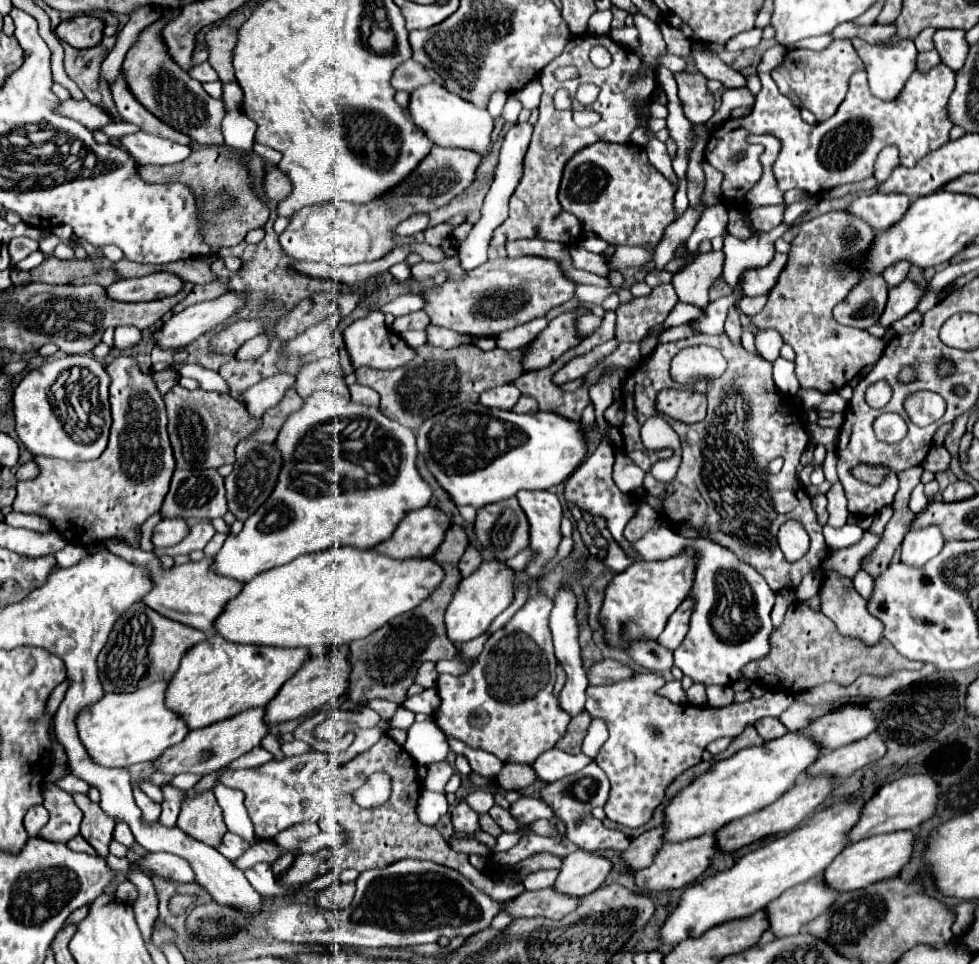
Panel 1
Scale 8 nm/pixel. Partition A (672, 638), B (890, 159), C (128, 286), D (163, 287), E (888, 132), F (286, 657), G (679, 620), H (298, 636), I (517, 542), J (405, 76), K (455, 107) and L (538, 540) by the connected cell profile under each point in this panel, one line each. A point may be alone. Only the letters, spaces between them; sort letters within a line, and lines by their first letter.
A G
B
C D
E
F
H
I
J
K
L

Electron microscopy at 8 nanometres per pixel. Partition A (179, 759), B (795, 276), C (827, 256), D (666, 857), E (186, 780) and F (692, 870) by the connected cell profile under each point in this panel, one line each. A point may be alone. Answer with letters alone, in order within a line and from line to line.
A
B C
D F
E

